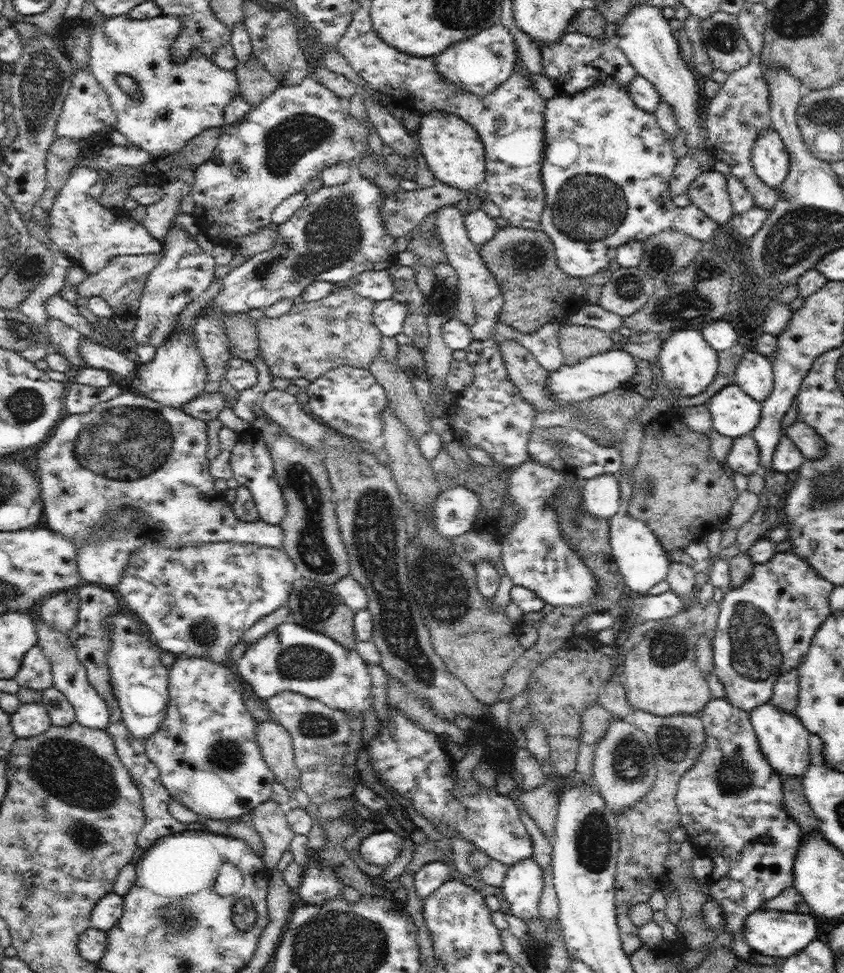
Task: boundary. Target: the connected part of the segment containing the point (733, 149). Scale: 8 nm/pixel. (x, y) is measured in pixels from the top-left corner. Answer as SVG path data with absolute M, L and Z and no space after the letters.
M753 58L748 65L728 74L728 78L721 86L720 92L709 99L705 108L707 149L716 161L722 160L728 164L731 173L746 186L758 207L770 211L778 201L778 195L774 188L766 186L759 179L751 161L752 144L756 136L768 130L772 124L768 83L764 78L763 66L757 58Z

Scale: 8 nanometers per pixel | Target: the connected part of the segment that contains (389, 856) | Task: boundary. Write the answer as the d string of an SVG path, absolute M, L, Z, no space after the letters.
M390 829L374 831L360 842L358 856L368 864L386 868L402 854L403 838Z

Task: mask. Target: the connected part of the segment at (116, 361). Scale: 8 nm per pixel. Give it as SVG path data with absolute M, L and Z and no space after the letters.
M84 338L79 345L82 358L91 368L104 369L110 374L121 376L132 383L138 373L138 365L125 356L121 349L102 345L90 338Z

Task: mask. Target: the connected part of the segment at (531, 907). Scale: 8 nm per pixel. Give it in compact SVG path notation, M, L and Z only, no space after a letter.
M531 857L509 867L501 886L502 897L507 900L516 918L530 924L540 916L538 904L543 885L542 869Z

